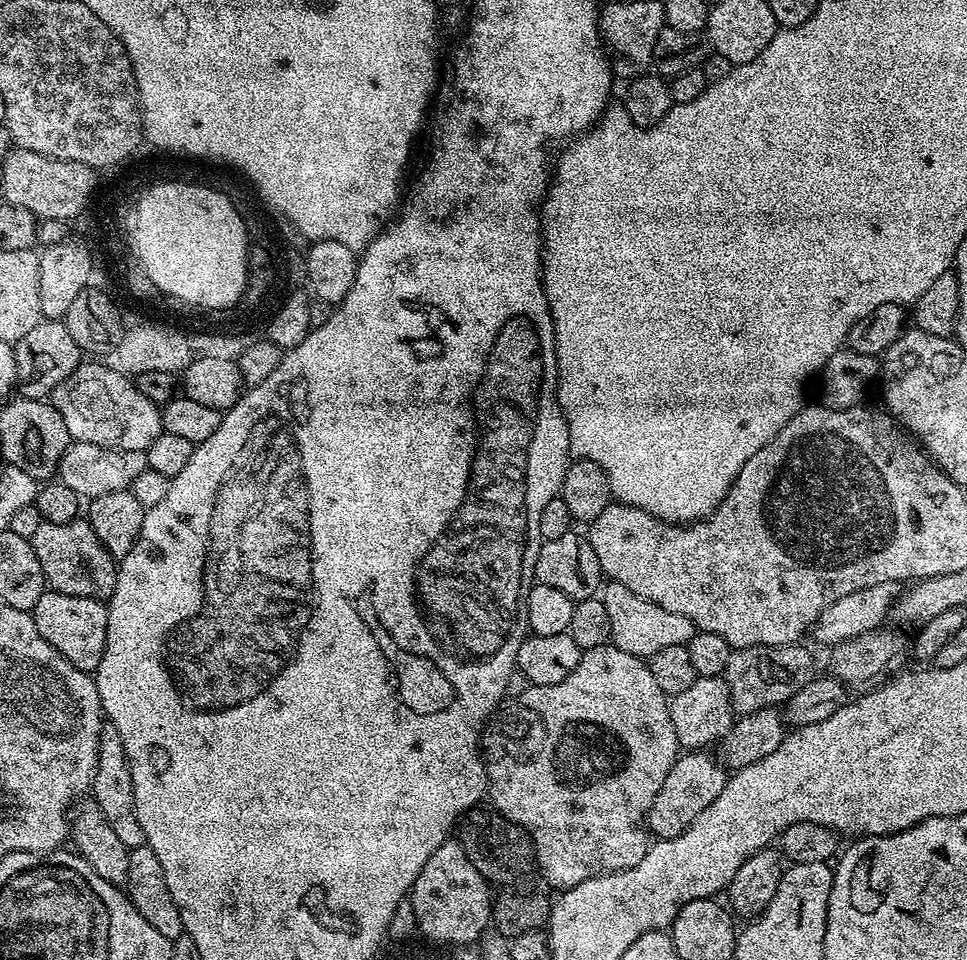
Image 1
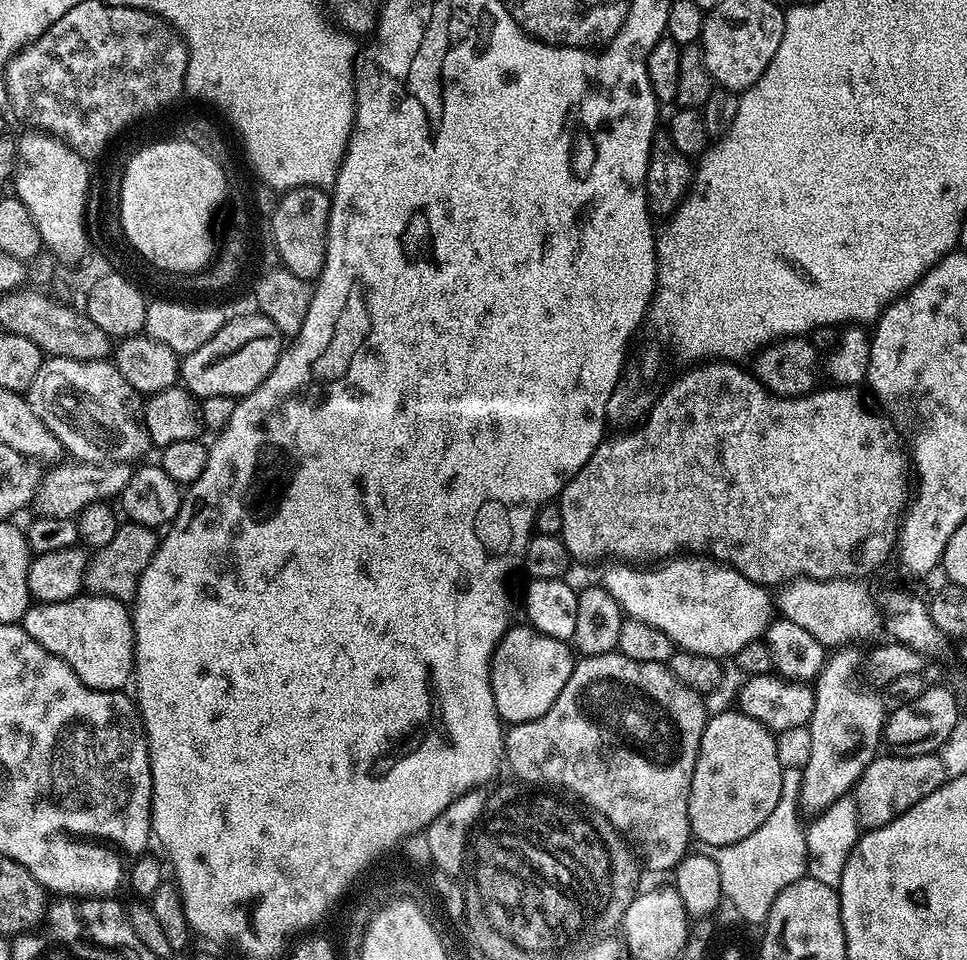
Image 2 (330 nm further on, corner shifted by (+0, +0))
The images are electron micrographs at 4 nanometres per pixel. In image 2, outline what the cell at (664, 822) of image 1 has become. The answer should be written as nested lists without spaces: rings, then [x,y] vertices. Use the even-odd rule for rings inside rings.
[[[733,710],[733,712],[720,712],[717,716],[716,713],[709,715],[688,795],[688,817],[692,836],[700,839],[701,845],[709,844],[717,848],[742,842],[742,838],[754,834],[754,830],[758,830],[758,826],[762,826],[762,822],[770,818],[770,813],[774,811],[774,806],[778,806],[778,798],[782,794],[782,778],[785,770],[778,762],[775,744],[775,735],[745,712]]]

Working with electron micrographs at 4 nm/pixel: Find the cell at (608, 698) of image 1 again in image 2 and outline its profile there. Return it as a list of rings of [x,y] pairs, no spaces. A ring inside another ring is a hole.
[[[618,650],[597,656],[585,656],[573,663],[570,678],[566,682],[566,686],[562,686],[562,694],[558,694],[554,706],[550,706],[550,710],[546,710],[546,714],[542,714],[542,718],[513,724],[507,729],[504,738],[506,764],[507,767],[509,764],[513,768],[513,775],[518,780],[524,776],[528,776],[528,779],[559,780],[567,784],[567,787],[575,788],[580,792],[580,795],[586,797],[588,806],[597,811],[598,814],[605,816],[617,832],[628,841],[633,853],[639,857],[645,869],[648,867],[652,872],[671,873],[690,852],[688,840],[690,841],[692,836],[692,827],[688,817],[688,795],[690,794],[690,782],[694,774],[698,750],[702,742],[702,734],[710,715],[709,709],[704,709],[704,700],[705,697],[701,693],[690,690],[690,686],[682,686],[682,682],[678,682],[678,678],[674,678],[674,674],[667,664],[638,662],[634,658],[626,658]]]

